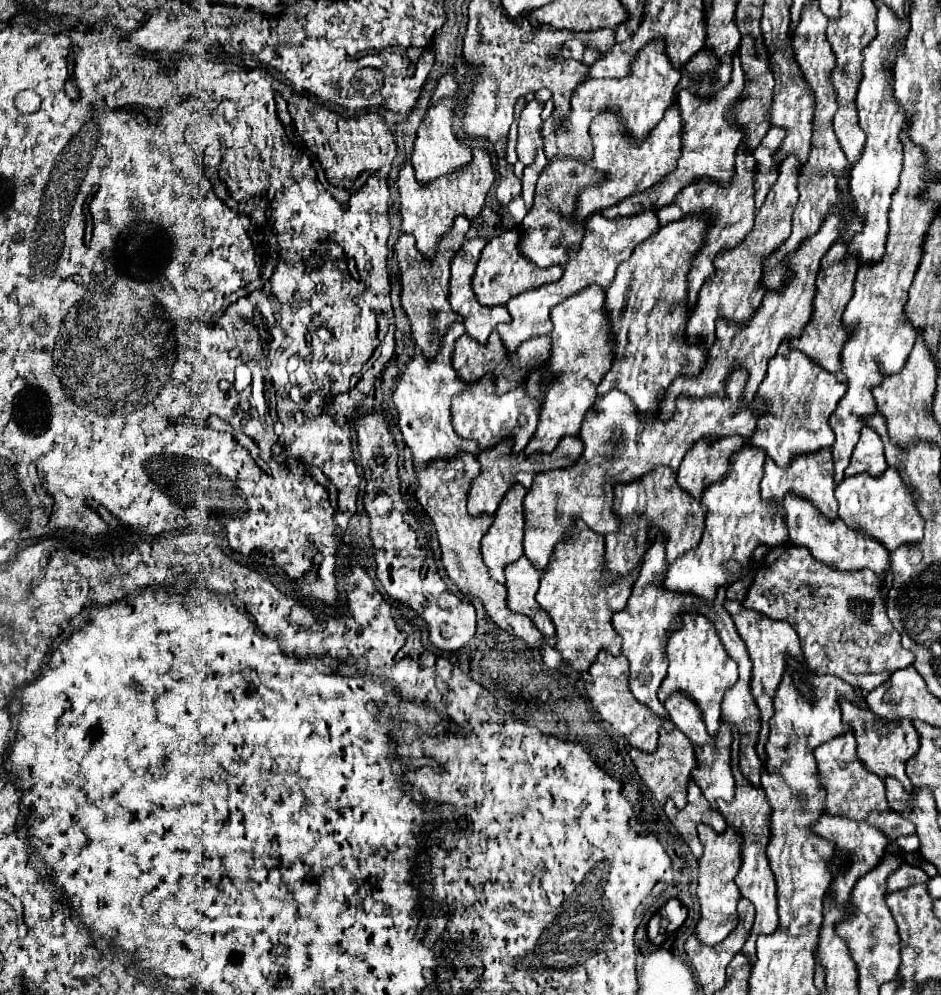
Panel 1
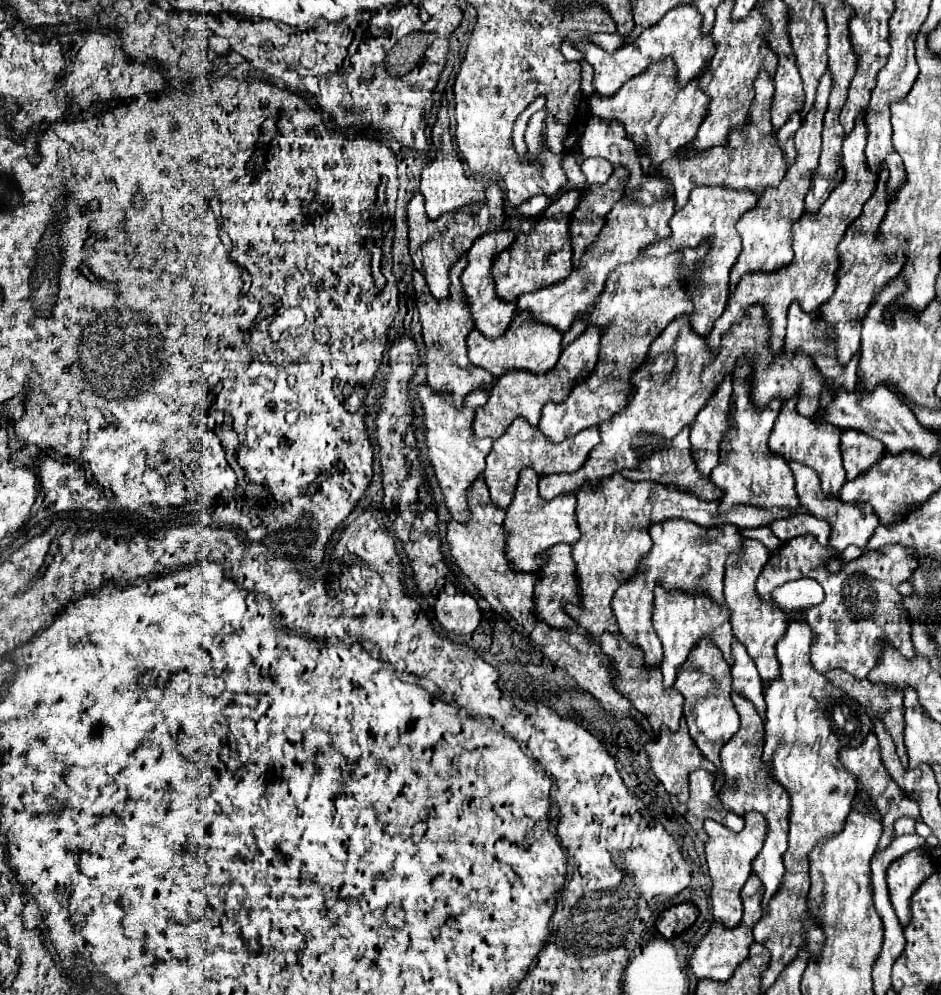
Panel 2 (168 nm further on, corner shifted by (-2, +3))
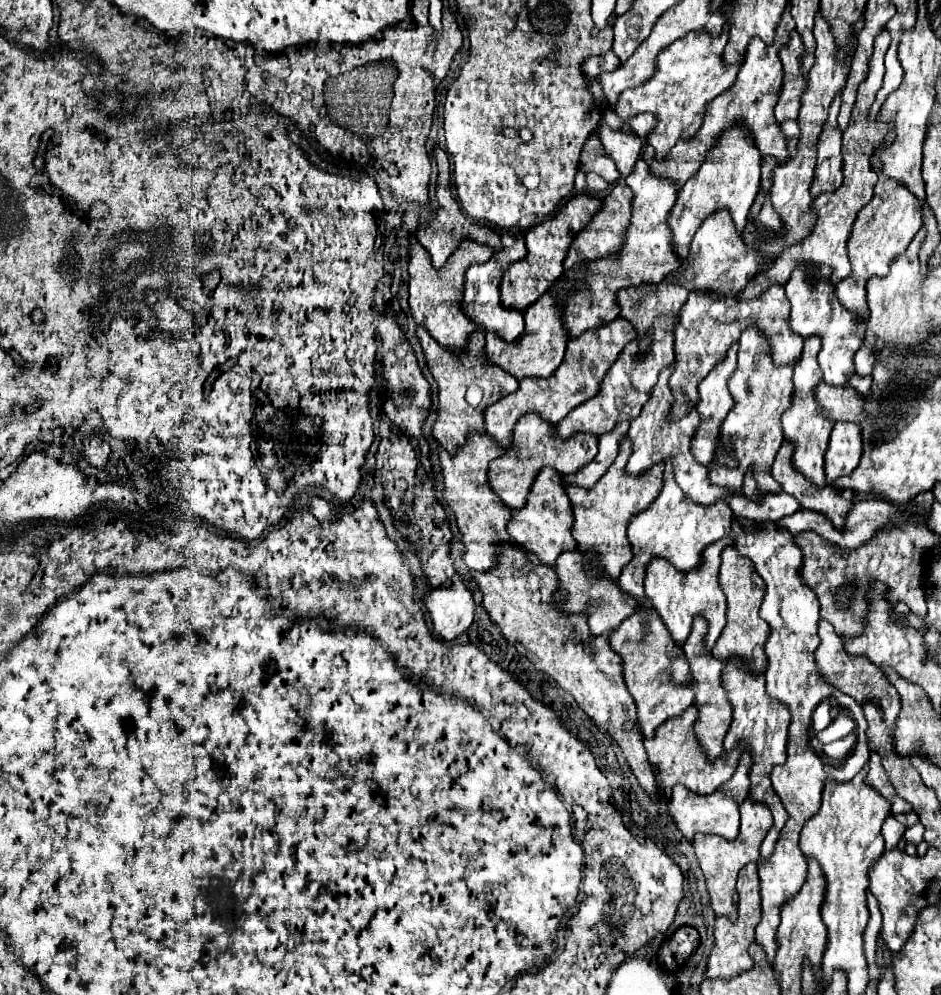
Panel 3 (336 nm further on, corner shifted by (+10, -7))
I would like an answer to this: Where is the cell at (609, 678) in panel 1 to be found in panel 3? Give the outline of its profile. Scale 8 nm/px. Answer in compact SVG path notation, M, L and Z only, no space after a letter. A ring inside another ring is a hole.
M652 608L648 612L632 614L620 628L612 630L610 646L624 660L624 680L638 706L638 724L644 730L644 736L652 738L660 724L668 718L682 716L692 704L692 692L690 688L684 688L684 684L688 684L688 660L684 660L682 648L676 646L668 628L660 624L660 616L656 616Z

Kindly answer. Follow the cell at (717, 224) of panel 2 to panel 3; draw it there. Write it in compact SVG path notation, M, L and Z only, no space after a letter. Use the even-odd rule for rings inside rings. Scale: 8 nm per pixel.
M744 122L732 124L728 132L718 136L716 146L706 152L706 158L700 170L692 178L688 178L686 184L682 186L678 200L670 212L670 228L674 232L676 250L690 248L692 236L696 234L700 224L710 214L722 208L728 208L732 212L738 232L746 226L750 206L754 204L754 198L760 188L760 162L762 162L760 150L756 148L752 132Z

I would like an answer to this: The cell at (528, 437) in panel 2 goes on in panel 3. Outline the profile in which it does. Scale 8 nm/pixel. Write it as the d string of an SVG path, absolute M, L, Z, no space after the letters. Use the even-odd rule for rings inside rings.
M524 414L514 430L512 448L504 456L490 462L490 484L502 502L510 508L524 508L532 480L536 480L542 466L558 470L562 476L576 474L584 464L588 464L598 454L598 436L596 434L574 434L572 438L562 440L558 436L556 424L542 420L536 414Z

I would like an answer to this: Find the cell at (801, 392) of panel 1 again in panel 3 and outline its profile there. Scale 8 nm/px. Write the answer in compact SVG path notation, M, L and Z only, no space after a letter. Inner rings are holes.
M796 268L786 282L786 296L792 304L790 312L790 326L794 332L798 332L802 338L808 338L810 334L818 334L822 338L822 350L818 354L818 364L824 372L824 382L832 386L844 386L848 376L854 372L854 352L860 348L864 340L864 328L866 320L856 320L838 300L836 290L832 284L828 284L828 268L820 268L820 272L808 272L808 268ZM810 276L818 276L816 284L810 282Z

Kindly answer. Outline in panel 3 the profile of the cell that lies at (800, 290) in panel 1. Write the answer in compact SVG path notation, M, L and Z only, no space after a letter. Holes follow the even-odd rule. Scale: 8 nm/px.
M884 28L876 40L874 40L874 54L868 62L868 76L866 80L860 84L858 88L858 98L856 98L856 104L854 104L854 110L852 110L852 118L850 118L850 124L848 128L844 130L844 136L842 136L842 156L844 156L844 184L834 190L834 192L826 192L826 194L820 194L814 204L812 204L812 210L816 212L816 224L814 224L814 230L810 232L808 238L804 238L802 242L794 244L792 248L786 248L772 264L772 268L768 268L766 272L762 272L760 276L752 278L748 282L748 286L738 294L740 298L758 298L762 292L766 292L772 284L784 284L788 278L790 278L790 272L796 268L796 266L802 266L802 264L826 264L830 266L834 272L830 276L832 284L838 284L840 280L844 280L850 272L852 272L852 266L850 266L850 260L848 260L848 250L846 250L846 242L848 242L848 236L852 232L852 224L860 212L860 208L864 208L872 196L874 196L874 186L876 186L876 172L872 170L872 162L870 162L870 156L874 154L876 150L876 144L880 144L880 140L884 138L884 134L888 132L888 124L882 124L880 120L868 120L868 112L870 112L870 106L876 98L876 92L880 90L880 84L882 84L882 78L884 78L884 54L890 46L890 36L888 36L888 30Z

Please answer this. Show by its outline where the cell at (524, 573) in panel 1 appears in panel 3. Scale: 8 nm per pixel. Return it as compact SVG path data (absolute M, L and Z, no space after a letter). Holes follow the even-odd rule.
M578 550L564 552L556 560L556 566L560 580L560 592L556 594L556 600L560 602L560 608L568 614L578 614L578 612L588 614L590 632L594 632L596 636L608 634L612 628L616 628L616 624L622 624L622 620L626 620L628 616L632 616L632 612L636 612L636 600L620 592L618 580L588 580L588 576L584 576L584 552Z

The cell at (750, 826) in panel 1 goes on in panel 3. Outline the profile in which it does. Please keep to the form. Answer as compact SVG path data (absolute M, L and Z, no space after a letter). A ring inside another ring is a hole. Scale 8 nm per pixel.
M726 664L722 682L728 692L728 700L732 702L732 708L734 708L734 720L732 720L730 730L726 734L724 748L726 748L726 752L730 752L742 740L746 744L746 750L752 752L754 764L750 770L750 780L752 780L750 798L754 798L756 802L768 804L772 810L772 816L774 816L774 824L772 824L772 828L764 840L762 852L760 852L758 864L762 864L762 860L766 860L772 854L774 844L780 836L780 828L788 820L788 812L784 812L784 806L780 804L780 798L776 796L776 792L770 784L770 772L774 766L784 764L784 760L788 756L786 742L788 742L790 716L788 716L788 708L784 708L784 704L780 704L778 700L772 700L772 696L768 696L766 688L764 688L764 672L754 674L754 672L748 672L748 668L744 668L744 664Z

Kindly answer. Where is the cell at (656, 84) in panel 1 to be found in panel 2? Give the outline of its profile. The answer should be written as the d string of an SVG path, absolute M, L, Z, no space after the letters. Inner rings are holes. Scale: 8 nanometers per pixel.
M678 6L674 10L670 10L658 24L650 26L648 30L644 30L636 42L632 44L624 44L620 50L616 50L614 54L606 54L602 48L594 46L594 44L584 44L580 48L580 52L584 54L584 60L588 60L594 66L594 92L598 94L614 94L616 90L622 88L624 82L628 82L630 78L642 74L648 66L652 66L658 58L672 58L674 66L676 66L676 82L680 88L684 88L690 80L694 80L700 70L704 70L704 64L712 58L714 54L714 42L712 36L700 34L700 22L702 16L696 12L696 8L692 6Z

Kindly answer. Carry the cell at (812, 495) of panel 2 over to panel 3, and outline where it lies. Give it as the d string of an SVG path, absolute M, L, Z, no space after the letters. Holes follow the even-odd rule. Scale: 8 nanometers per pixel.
M782 444L774 464L772 476L782 486L784 492L798 498L802 508L810 508L828 516L838 530L844 528L846 512L852 508L852 492L836 492L834 484L824 484L824 488L816 488L812 480L800 476L792 464L788 464L788 456L792 456L792 444Z

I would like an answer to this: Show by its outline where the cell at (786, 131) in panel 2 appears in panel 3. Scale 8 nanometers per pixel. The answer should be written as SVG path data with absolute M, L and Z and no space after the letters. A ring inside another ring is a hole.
M784 120L782 124L782 130L786 134L786 140L788 140L788 152L790 152L790 158L796 154L796 140L800 138L800 128L796 124L796 120Z

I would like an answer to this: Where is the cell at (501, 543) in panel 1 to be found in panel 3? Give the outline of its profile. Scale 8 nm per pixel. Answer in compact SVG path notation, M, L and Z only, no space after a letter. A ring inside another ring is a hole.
M542 468L530 490L528 504L516 510L508 522L508 532L520 546L534 552L548 566L556 562L560 552L576 550L576 540L572 540L572 506L566 496L562 476L554 468Z

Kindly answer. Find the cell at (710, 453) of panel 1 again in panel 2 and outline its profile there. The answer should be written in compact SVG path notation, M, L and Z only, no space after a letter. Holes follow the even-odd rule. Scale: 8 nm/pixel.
M724 378L720 390L708 400L704 410L696 416L696 422L690 430L692 458L702 476L710 476L712 468L720 458L720 438L728 430L732 404L732 378Z

